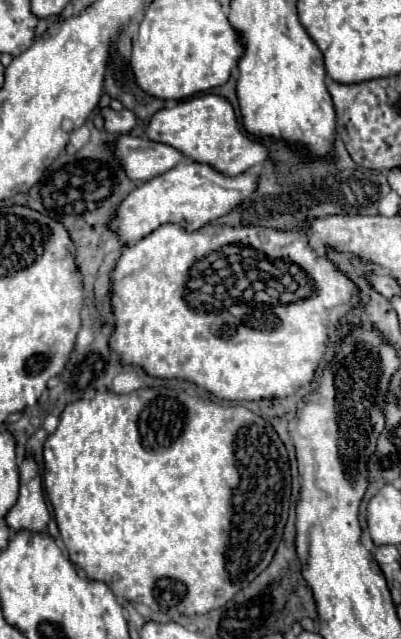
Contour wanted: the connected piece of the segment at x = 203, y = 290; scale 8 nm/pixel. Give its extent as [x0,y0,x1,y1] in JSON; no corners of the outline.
[108,223,358,401]

